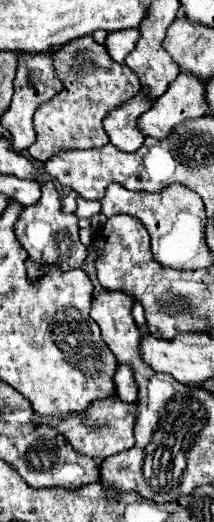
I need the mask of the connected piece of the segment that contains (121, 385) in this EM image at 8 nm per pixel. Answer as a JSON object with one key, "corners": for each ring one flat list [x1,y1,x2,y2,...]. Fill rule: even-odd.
{"corners":[[119,364,115,374,117,398,123,402,137,402,137,384,133,378,133,370,127,364]]}

